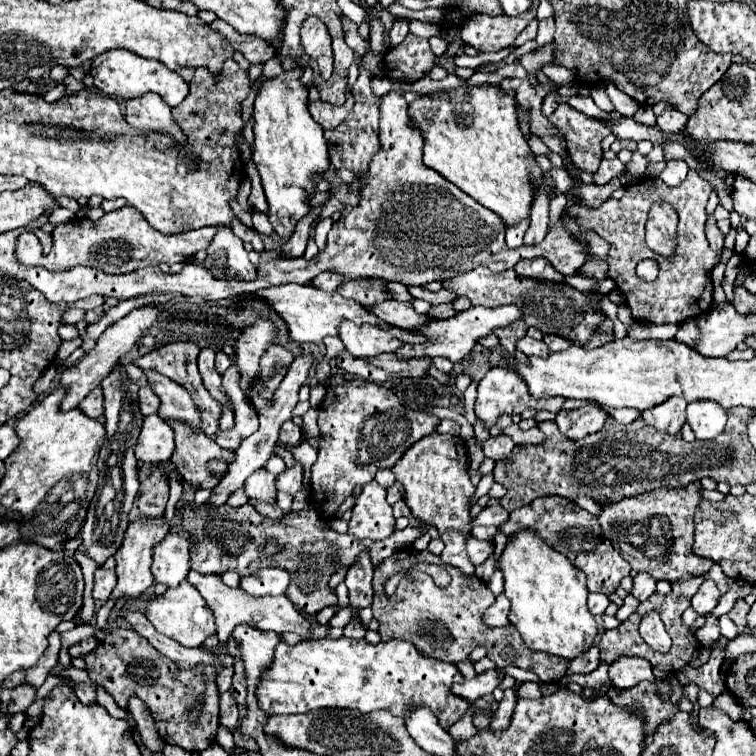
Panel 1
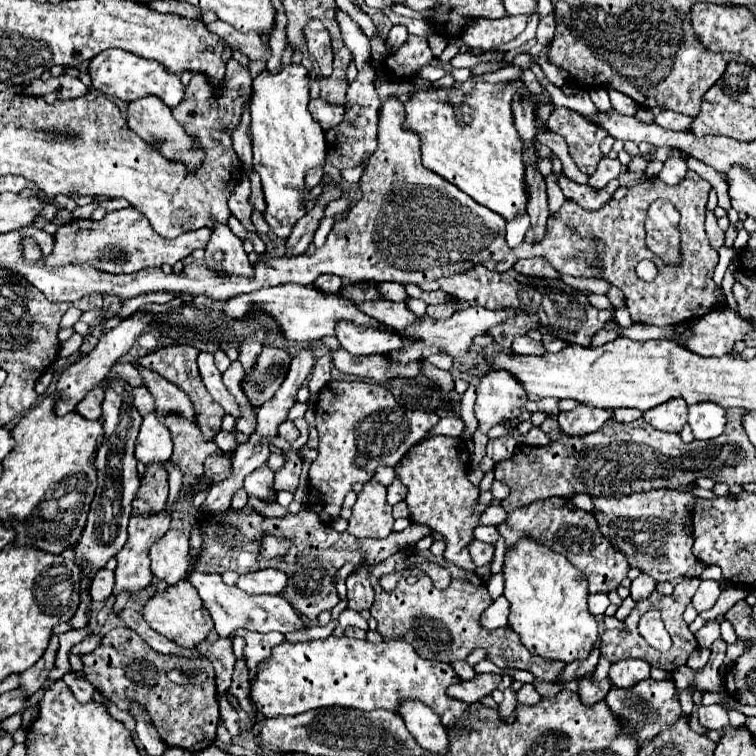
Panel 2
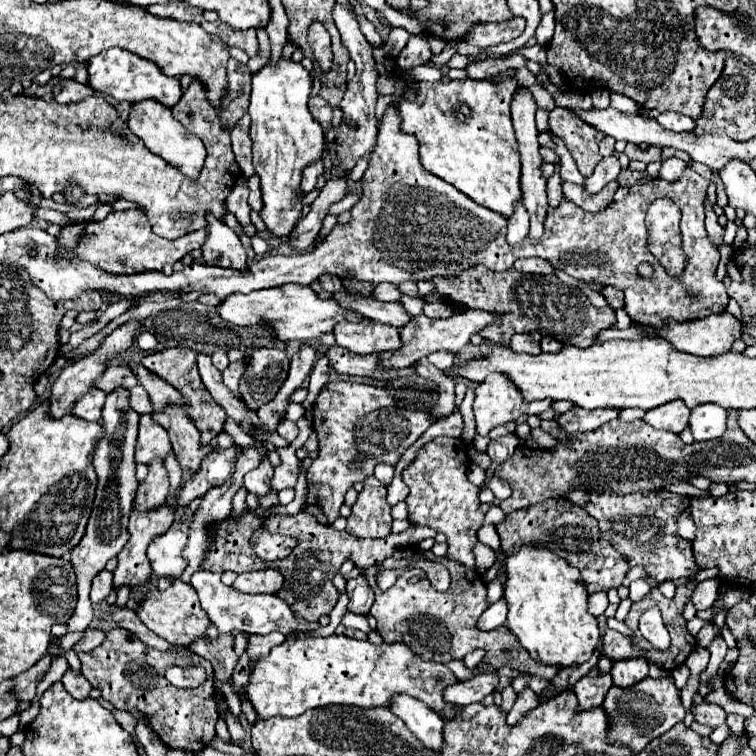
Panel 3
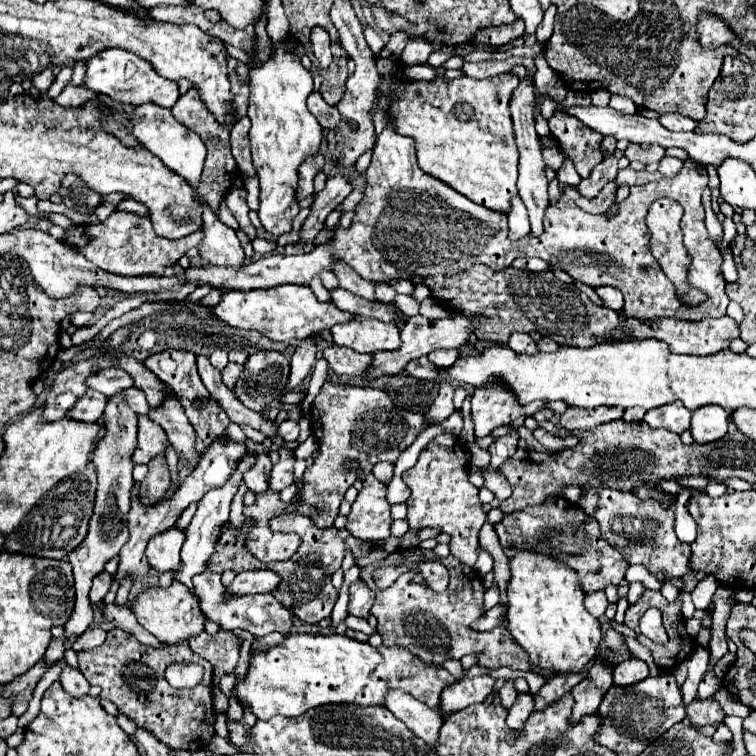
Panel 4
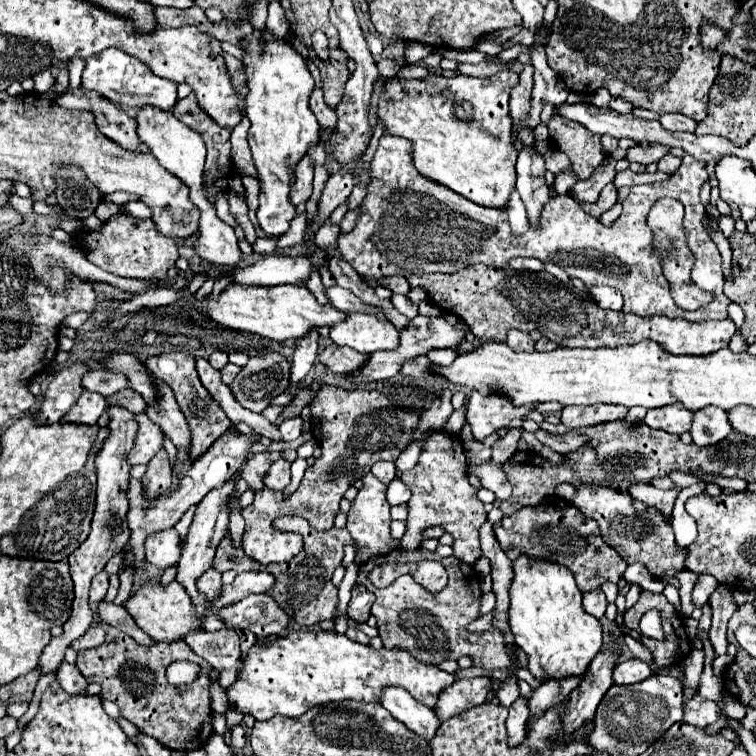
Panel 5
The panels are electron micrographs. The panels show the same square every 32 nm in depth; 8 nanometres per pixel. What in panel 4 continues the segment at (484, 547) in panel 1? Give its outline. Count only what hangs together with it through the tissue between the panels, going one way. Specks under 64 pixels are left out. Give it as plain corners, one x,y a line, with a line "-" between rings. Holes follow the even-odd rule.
480,546
480,548
478,548
478,560
476,560
476,564
474,564
476,572
478,572
480,576
484,576
484,574
488,574
488,572
492,570
492,566
494,566
494,560
492,560
490,552

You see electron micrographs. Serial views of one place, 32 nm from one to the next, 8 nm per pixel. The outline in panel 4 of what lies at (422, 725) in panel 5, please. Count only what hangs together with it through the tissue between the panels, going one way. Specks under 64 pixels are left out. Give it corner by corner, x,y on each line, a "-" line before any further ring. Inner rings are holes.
390,690
384,706
400,718
418,738
422,738
428,746
436,746
436,738
440,736
440,728
444,724
440,712
428,708
424,702
412,698
402,690

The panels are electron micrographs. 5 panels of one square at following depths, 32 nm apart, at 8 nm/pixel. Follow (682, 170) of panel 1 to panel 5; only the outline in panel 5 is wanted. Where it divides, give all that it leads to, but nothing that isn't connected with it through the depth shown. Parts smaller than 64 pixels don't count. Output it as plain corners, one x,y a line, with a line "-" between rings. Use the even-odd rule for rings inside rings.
666,154
666,156
658,162
658,170
672,176
672,174
680,168
680,164
682,164
682,158
676,158
676,156
672,156
672,154

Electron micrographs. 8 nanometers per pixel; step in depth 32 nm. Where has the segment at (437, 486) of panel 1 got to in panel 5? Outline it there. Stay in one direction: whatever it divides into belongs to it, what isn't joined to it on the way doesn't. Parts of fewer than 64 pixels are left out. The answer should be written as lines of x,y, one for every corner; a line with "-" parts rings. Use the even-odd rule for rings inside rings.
434,434
420,452
418,464
404,472
400,478
412,490
412,498
408,500
408,520
406,534
400,540
400,546
406,550
416,550
422,542
422,530
428,526
442,526
452,538
454,556
460,562
472,566
480,558
480,542
478,530
486,522
484,504
476,496
476,488
468,482
468,460
464,454
464,444
458,436
450,434

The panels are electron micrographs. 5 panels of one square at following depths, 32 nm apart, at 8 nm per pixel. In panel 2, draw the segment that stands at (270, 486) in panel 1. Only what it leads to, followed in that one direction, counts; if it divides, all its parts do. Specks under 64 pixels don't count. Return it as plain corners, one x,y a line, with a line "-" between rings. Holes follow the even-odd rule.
264,464
256,472
248,474
244,480
244,490
248,496
256,496
260,500
268,500
276,496
276,490
272,490
272,476
274,472

